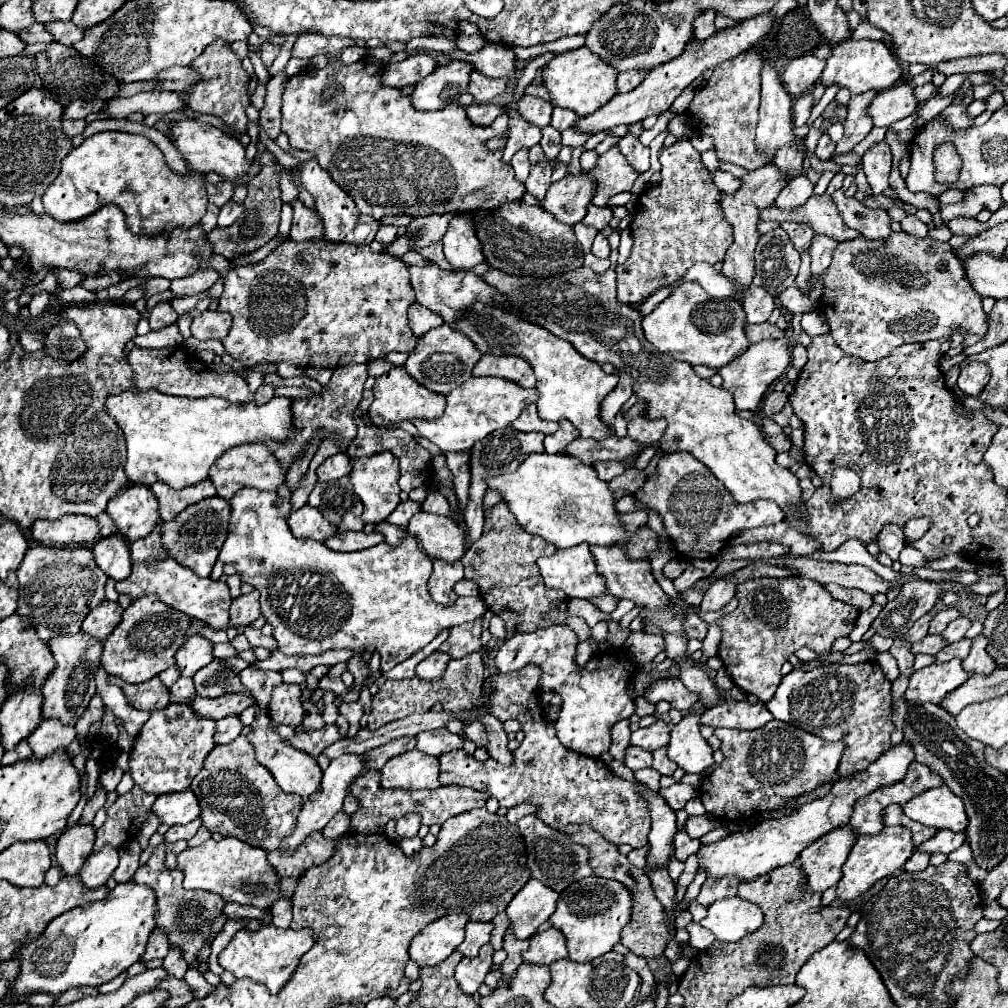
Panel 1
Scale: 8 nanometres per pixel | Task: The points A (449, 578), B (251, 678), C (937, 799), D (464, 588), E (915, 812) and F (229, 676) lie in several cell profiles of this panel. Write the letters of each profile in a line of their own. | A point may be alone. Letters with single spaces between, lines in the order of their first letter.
A
B
C E
D
F

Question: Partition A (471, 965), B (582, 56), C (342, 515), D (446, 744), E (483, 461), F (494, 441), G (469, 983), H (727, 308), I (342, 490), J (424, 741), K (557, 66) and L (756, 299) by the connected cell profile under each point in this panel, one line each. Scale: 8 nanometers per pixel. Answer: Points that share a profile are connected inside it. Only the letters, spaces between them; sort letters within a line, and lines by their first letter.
A G
B K
C I
D J
E F
H
L

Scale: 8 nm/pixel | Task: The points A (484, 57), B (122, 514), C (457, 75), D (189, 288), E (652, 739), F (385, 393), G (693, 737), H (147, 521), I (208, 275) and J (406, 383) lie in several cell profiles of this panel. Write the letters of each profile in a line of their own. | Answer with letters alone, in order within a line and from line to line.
A
B H
C
D I
E
F J
G

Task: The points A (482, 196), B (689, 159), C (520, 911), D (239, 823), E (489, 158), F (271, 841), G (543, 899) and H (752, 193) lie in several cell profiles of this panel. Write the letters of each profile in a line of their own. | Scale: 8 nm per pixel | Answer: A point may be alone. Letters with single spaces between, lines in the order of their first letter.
A E
B
C G
D F
H

